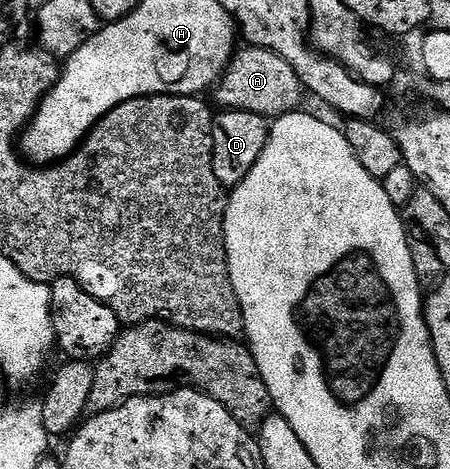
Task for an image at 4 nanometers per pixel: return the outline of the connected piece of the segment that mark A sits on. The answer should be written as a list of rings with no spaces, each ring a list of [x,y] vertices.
[[[243,47],[231,58],[231,66],[219,78],[213,96],[220,110],[249,111],[253,115],[274,119],[296,112],[302,106],[299,104],[305,98],[305,90],[297,71],[293,71],[293,67],[285,63],[281,55],[264,49]]]

